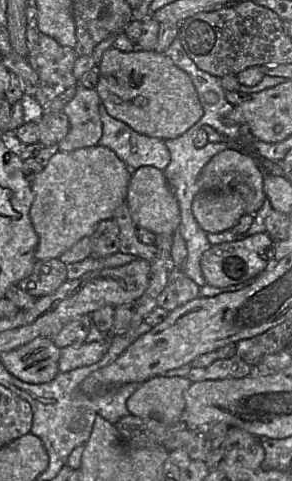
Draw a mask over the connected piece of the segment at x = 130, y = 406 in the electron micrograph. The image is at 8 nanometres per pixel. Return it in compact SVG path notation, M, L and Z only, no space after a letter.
M155 376L129 397L126 406L130 414L153 418L166 425L175 425L185 409L184 392L192 382L186 377Z

